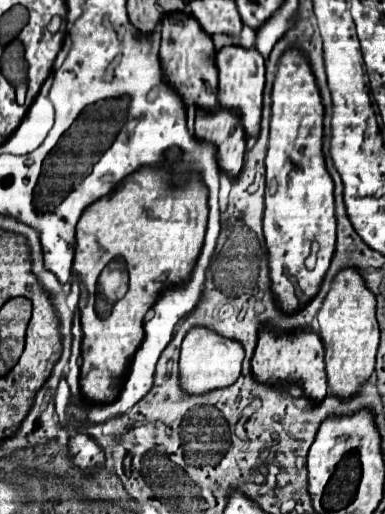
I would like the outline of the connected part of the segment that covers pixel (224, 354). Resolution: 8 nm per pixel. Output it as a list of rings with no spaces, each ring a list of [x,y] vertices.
[[[194,326],[184,342],[180,352],[180,382],[186,392],[210,392],[214,388],[224,388],[226,384],[234,384],[240,376],[244,360],[244,346],[238,340],[224,338],[212,328]]]

